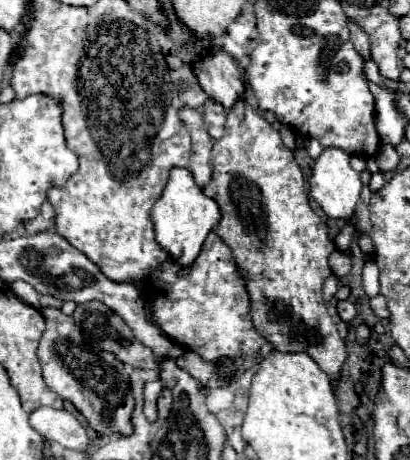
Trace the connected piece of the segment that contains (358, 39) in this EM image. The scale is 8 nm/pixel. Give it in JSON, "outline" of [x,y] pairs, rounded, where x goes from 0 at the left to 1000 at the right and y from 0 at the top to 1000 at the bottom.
{"outline":[[[851,48],[851,65],[856,65],[856,91],[861,91],[866,109],[876,113],[876,122],[885,130],[900,130],[905,117],[900,117],[900,83],[895,83],[895,74],[866,48]]]}

